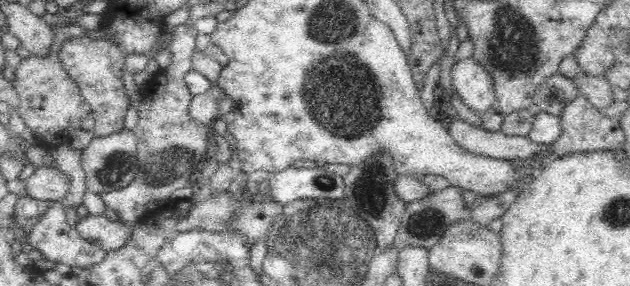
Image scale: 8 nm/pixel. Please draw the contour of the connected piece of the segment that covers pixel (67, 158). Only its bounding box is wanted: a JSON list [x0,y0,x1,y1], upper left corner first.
[50,143,87,211]

